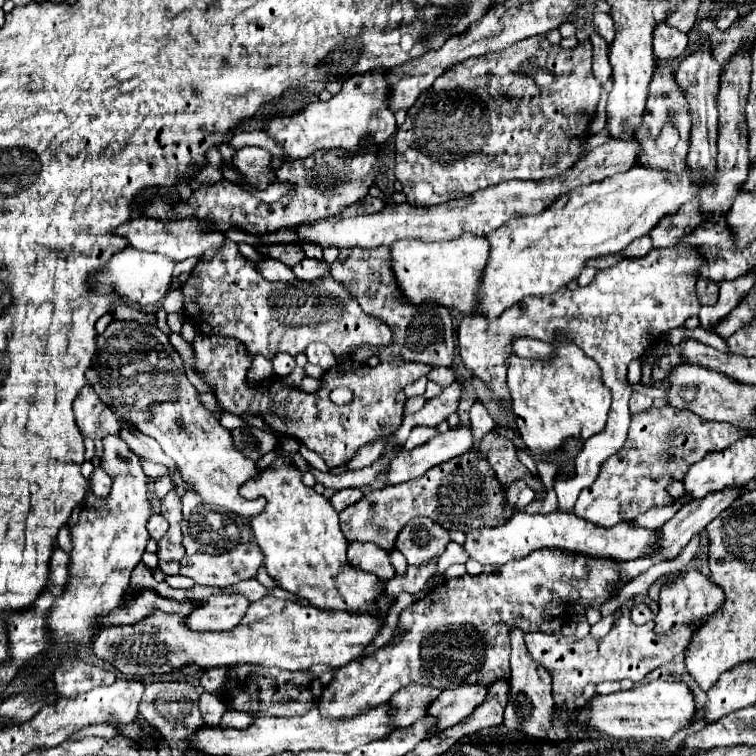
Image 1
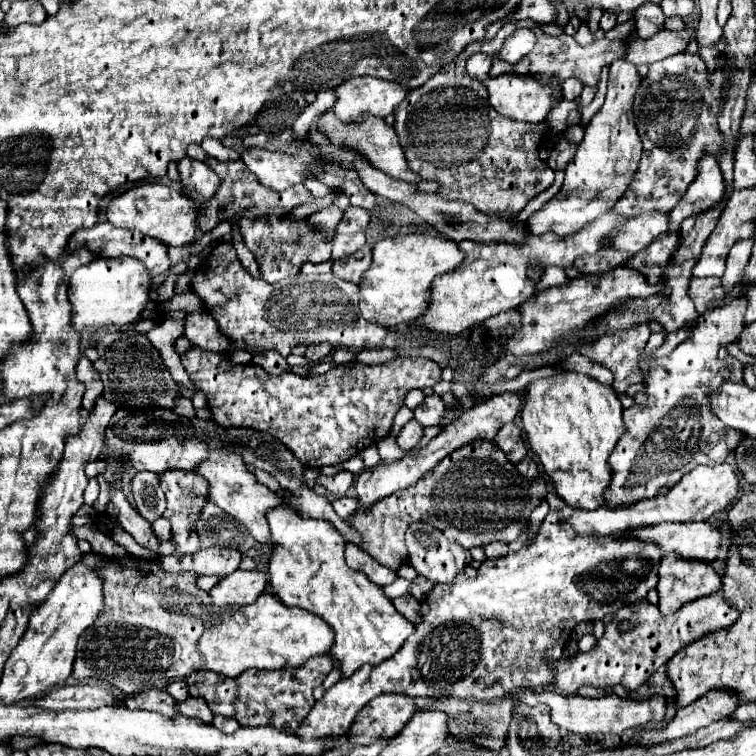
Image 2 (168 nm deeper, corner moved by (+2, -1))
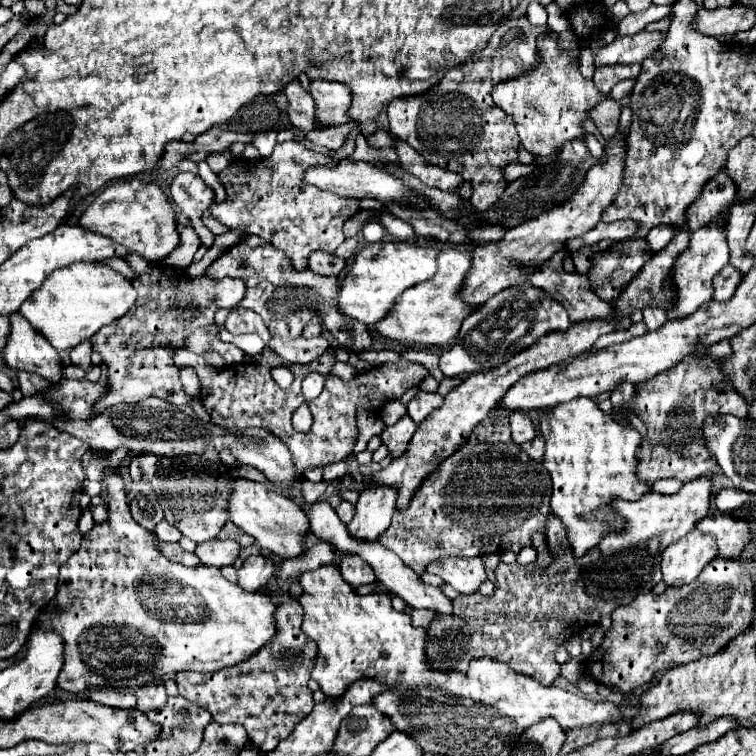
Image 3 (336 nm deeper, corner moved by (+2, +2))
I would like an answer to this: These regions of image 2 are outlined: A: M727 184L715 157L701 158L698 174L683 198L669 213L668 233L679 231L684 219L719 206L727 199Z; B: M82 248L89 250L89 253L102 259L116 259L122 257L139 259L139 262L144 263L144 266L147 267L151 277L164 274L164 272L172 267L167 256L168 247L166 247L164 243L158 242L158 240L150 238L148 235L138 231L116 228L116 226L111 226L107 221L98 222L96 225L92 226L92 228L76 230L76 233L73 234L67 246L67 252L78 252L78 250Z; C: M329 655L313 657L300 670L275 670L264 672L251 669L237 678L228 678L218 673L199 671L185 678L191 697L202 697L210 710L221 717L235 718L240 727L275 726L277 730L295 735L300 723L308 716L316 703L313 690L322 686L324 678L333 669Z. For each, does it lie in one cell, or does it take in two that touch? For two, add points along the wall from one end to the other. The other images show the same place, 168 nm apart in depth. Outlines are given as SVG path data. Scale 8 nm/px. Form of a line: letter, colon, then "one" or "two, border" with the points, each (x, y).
A: one
B: one
C: one

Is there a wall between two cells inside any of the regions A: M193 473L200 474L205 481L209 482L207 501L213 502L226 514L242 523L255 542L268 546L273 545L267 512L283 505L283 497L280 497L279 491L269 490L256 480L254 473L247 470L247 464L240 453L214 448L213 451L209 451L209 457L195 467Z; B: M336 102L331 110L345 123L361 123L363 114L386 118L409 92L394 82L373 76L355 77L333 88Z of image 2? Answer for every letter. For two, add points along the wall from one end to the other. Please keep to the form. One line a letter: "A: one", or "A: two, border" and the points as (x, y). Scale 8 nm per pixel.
A: one
B: one

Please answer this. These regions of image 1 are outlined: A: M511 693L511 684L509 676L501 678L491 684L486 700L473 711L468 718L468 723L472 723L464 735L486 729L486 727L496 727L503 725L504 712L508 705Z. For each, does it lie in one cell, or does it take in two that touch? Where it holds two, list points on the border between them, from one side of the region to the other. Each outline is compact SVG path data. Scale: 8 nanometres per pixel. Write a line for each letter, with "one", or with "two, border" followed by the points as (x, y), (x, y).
A: one

